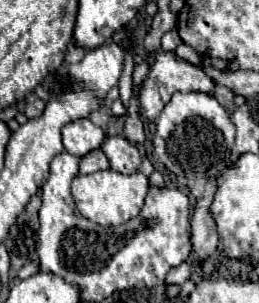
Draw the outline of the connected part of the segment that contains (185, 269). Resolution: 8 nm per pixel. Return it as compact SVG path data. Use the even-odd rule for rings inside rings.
M182 262L180 266L172 268L172 270L166 274L164 284L166 284L166 286L170 286L170 284L178 284L178 286L182 286L182 284L190 278L192 272L194 272L194 270L192 270L192 262Z

